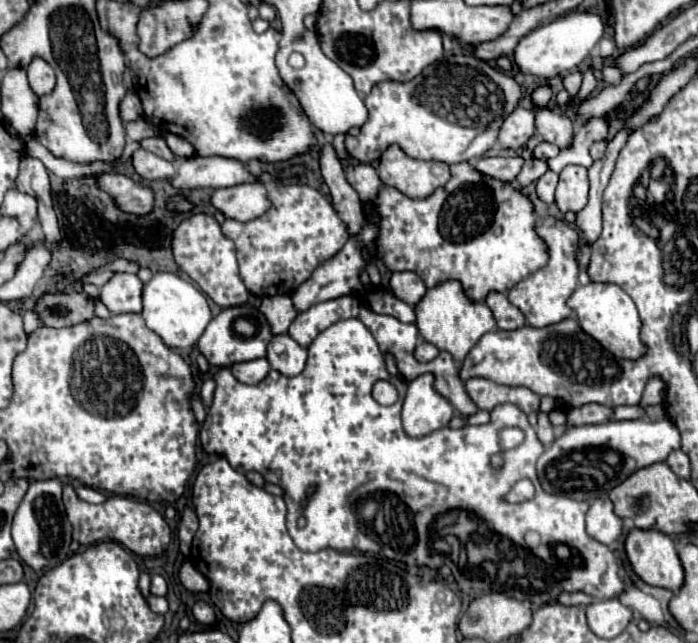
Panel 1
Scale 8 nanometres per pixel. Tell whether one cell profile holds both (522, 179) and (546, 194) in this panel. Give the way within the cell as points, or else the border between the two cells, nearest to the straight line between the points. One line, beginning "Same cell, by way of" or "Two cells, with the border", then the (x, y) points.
Two cells, with the border (536, 182), (538, 179), (540, 179), (540, 177), (542, 177), (542, 175), (544, 175), (544, 173), (546, 173), (546, 171), (549, 170)

